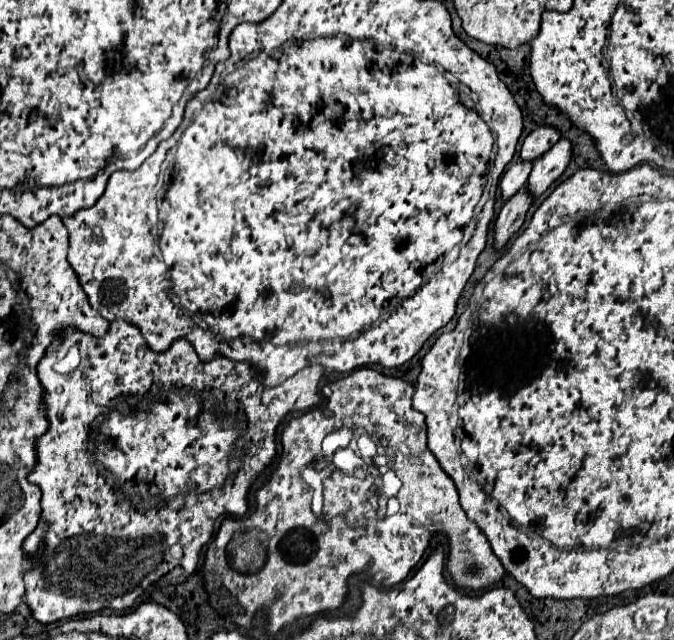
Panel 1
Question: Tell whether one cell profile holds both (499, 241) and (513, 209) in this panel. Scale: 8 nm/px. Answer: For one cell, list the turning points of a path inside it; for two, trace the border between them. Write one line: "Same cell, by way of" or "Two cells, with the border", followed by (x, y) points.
Same cell, by way of (506, 225)

